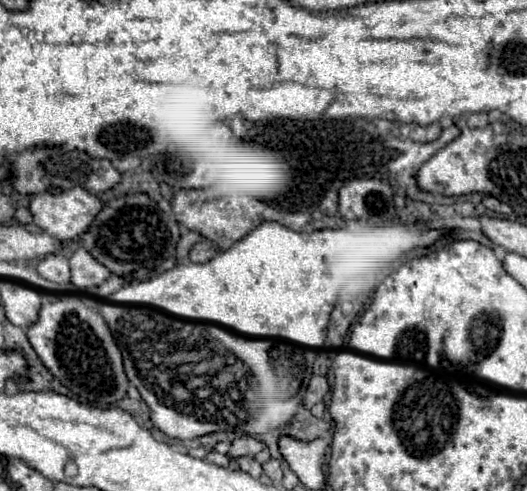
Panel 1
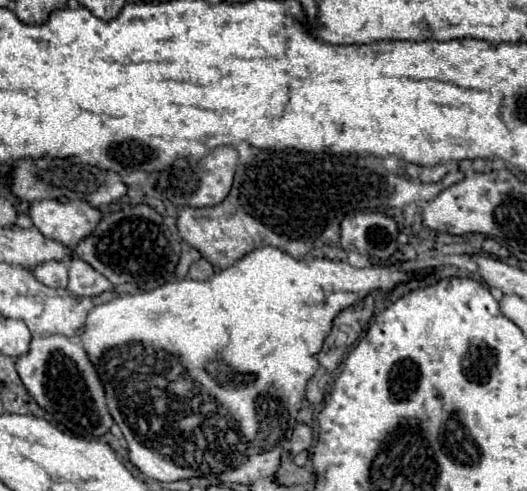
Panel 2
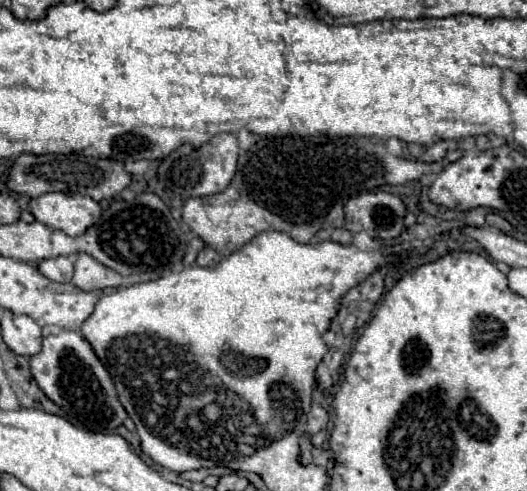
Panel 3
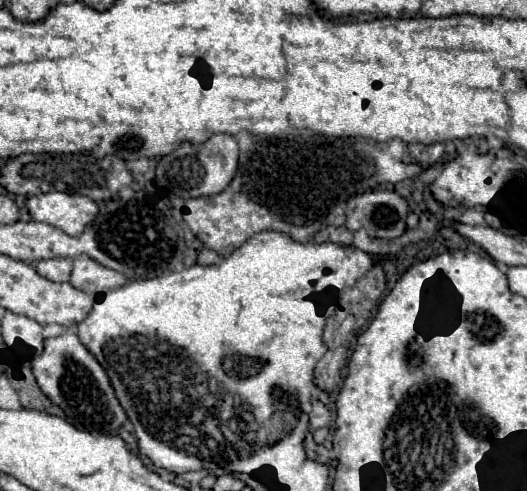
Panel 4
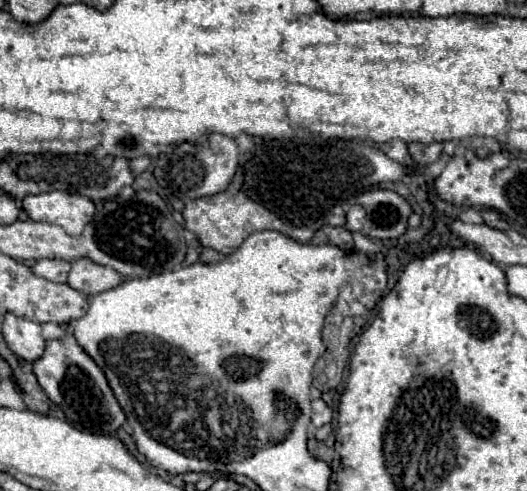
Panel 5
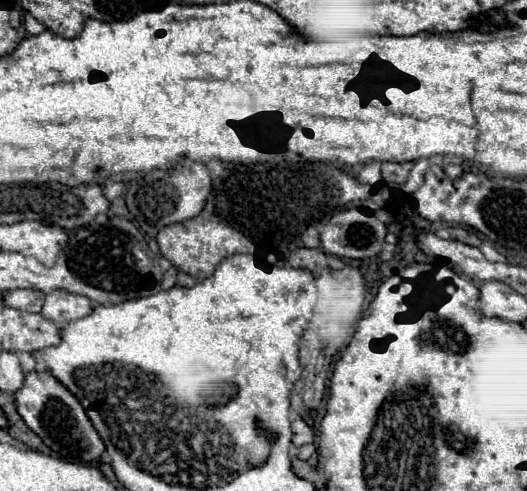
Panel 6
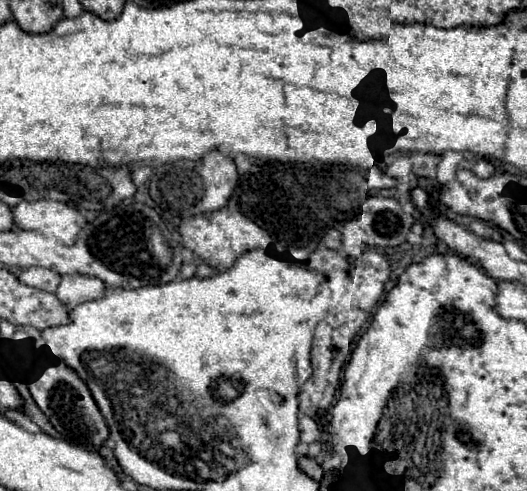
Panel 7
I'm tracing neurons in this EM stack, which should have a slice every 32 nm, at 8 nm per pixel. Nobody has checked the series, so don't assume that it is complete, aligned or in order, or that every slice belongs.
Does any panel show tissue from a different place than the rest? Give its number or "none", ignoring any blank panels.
none

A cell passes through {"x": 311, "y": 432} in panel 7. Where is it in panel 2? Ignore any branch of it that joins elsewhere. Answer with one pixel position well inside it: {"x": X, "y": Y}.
{"x": 303, "y": 437}

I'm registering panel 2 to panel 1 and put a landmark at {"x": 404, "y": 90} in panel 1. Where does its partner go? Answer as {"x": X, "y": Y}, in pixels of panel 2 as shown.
{"x": 413, "y": 129}

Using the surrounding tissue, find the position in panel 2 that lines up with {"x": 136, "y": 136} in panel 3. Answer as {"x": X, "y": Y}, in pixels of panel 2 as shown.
{"x": 135, "y": 145}

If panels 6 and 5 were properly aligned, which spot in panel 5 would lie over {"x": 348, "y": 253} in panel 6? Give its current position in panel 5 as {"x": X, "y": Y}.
{"x": 374, "y": 232}

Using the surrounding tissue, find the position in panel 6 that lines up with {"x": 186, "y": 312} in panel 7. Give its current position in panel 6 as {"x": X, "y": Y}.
{"x": 171, "y": 322}

